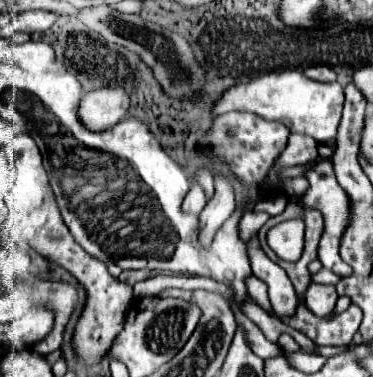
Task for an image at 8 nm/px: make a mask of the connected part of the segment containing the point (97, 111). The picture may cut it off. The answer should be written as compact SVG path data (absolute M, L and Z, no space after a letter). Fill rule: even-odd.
M100 88L86 92L78 106L78 120L86 124L92 132L102 132L112 128L128 110L128 94L124 88Z

